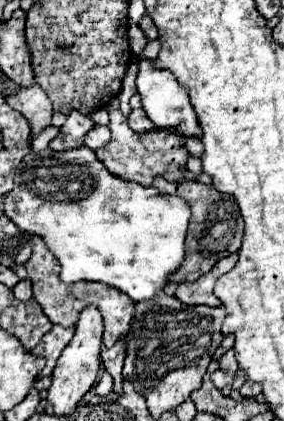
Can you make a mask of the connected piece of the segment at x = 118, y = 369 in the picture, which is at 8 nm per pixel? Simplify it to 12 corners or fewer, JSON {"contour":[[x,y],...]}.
{"contour":[[126,341],[102,349],[104,369],[114,377],[114,391],[122,393],[122,363]]}

